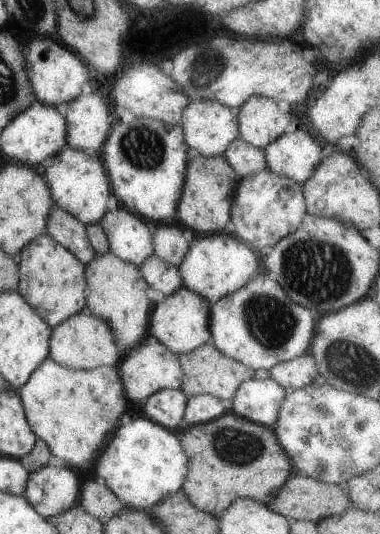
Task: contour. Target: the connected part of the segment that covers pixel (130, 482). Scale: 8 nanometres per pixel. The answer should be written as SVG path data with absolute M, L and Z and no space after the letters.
M147 418L123 420L121 424L98 457L95 473L125 507L150 512L166 497L182 490L190 459L181 447L179 432L165 429Z

